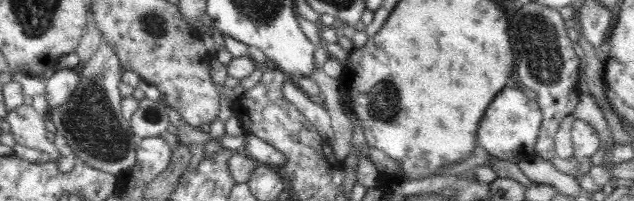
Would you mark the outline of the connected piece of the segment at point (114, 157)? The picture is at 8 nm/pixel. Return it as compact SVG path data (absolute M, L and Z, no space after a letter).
M106 39L98 45L98 52L77 68L79 82L76 90L62 106L50 108L47 116L54 122L56 133L61 134L78 160L88 166L121 175L136 164L135 148L141 141L132 134L131 124L122 116L119 85L123 75L120 59Z

